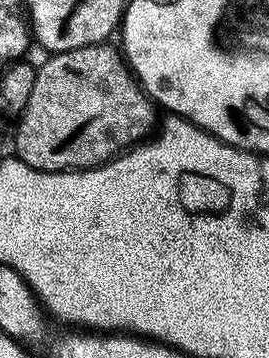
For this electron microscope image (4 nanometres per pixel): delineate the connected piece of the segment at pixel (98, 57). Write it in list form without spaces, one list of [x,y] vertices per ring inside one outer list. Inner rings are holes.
[[[112,43],[96,44],[90,48],[80,48],[74,52],[62,52],[60,54],[50,55],[49,61],[45,65],[40,65],[37,73],[37,81],[35,82],[35,91],[31,93],[31,102],[27,102],[27,110],[19,117],[21,124],[17,128],[17,152],[16,155],[26,164],[40,172],[71,172],[74,170],[92,170],[101,168],[105,164],[110,164],[112,160],[116,160],[118,156],[124,156],[130,148],[138,147],[150,139],[154,135],[155,129],[158,127],[159,115],[158,109],[155,107],[145,89],[137,83],[136,76],[133,75],[124,55],[120,51],[113,49]]]

